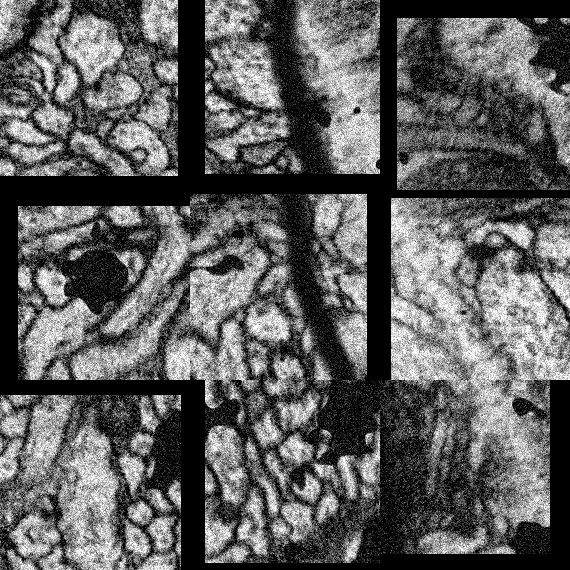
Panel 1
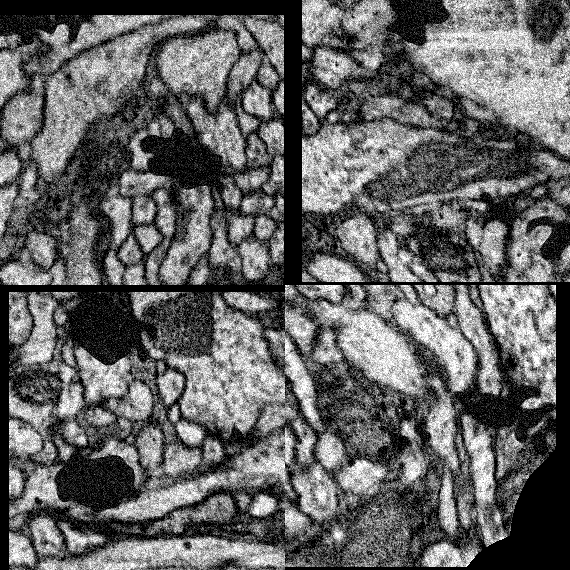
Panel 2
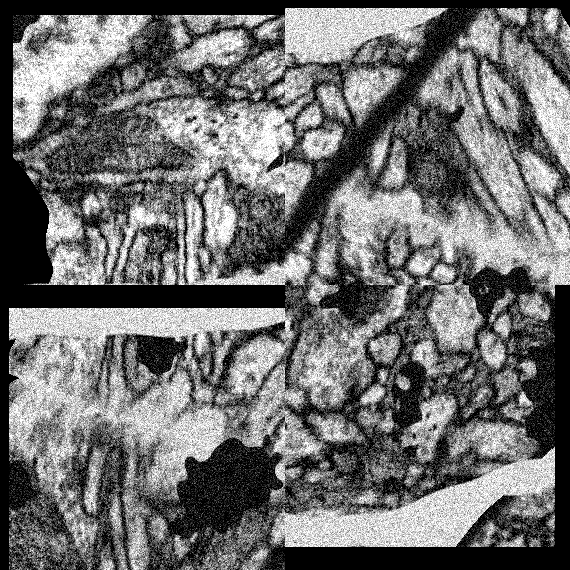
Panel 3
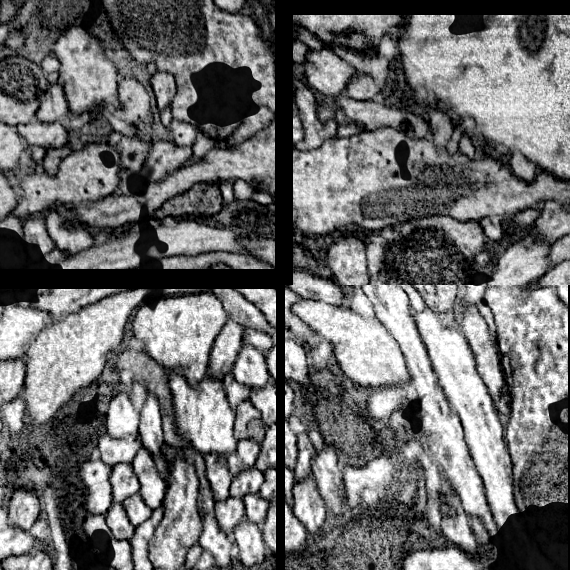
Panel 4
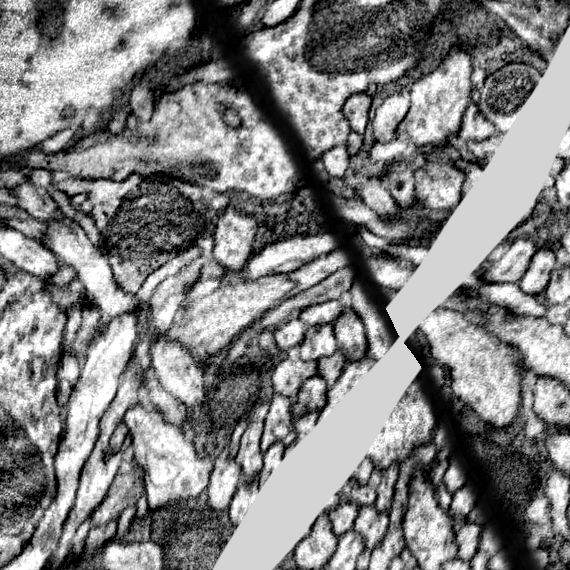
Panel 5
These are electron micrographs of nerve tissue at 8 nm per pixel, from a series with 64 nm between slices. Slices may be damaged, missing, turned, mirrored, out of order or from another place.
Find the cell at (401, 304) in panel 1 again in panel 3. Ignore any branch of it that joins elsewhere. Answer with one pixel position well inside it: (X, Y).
(164, 403)

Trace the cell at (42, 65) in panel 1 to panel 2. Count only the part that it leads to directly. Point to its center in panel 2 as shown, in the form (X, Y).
(66, 372)

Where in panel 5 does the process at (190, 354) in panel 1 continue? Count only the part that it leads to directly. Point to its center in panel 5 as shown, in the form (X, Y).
(401, 420)

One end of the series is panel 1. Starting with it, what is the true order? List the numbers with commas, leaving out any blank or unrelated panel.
1, 3, 2, 4, 5

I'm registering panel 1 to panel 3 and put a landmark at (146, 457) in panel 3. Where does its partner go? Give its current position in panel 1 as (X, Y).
(445, 365)

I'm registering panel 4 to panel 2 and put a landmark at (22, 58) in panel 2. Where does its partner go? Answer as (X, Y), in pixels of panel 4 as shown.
(6, 327)

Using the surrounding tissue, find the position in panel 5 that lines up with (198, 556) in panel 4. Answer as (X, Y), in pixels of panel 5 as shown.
(403, 557)

